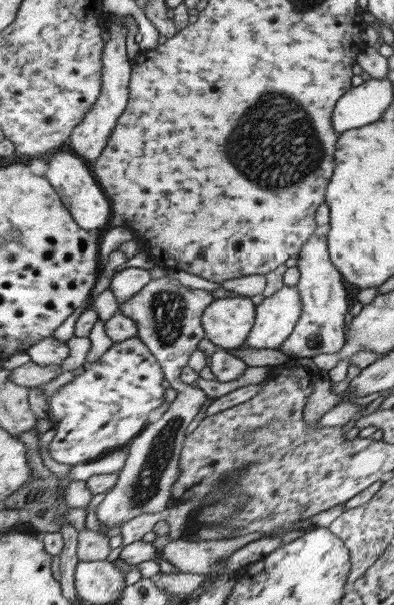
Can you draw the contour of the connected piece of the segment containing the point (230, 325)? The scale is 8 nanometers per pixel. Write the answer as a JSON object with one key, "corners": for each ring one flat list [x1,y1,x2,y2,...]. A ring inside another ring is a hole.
{"corners":[[250,297,220,298,204,309,205,338,218,349,238,349,255,325,256,307]]}

